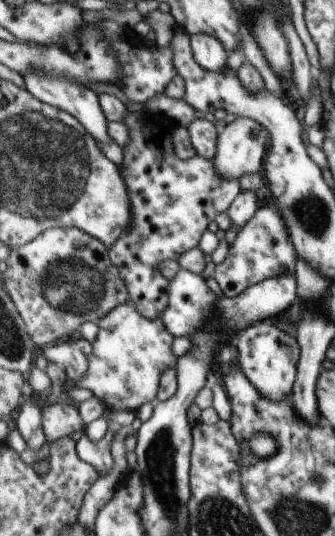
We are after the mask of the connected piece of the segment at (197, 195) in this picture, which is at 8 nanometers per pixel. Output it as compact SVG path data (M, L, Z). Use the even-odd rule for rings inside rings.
M135 111L123 120L130 130L130 142L123 149L123 168L120 169L134 203L135 221L131 233L111 245L109 251L130 291L128 303L147 318L163 318L170 305L167 291L170 281L159 271L159 265L163 261L178 261L185 253L196 249L209 223L231 207L235 197L242 193L242 186L240 181L219 177L211 159L195 155L183 161L175 153L149 149L137 125L139 117L141 111Z

